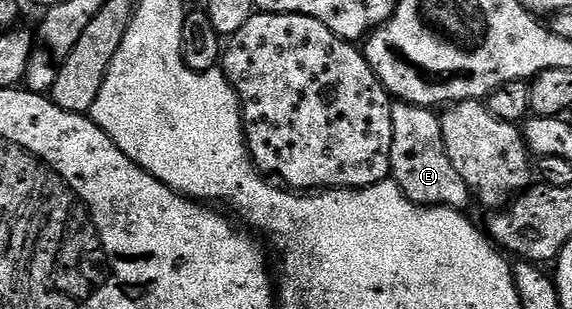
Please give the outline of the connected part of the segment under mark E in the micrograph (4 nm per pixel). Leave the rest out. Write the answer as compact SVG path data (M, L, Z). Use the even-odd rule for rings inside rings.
M401 101L393 104L390 173L398 188L413 203L419 203L422 207L453 207L456 211L465 212L466 206L472 203L468 185L464 185L464 177L460 177L460 173L452 169L452 161L448 161L442 120L431 108Z

